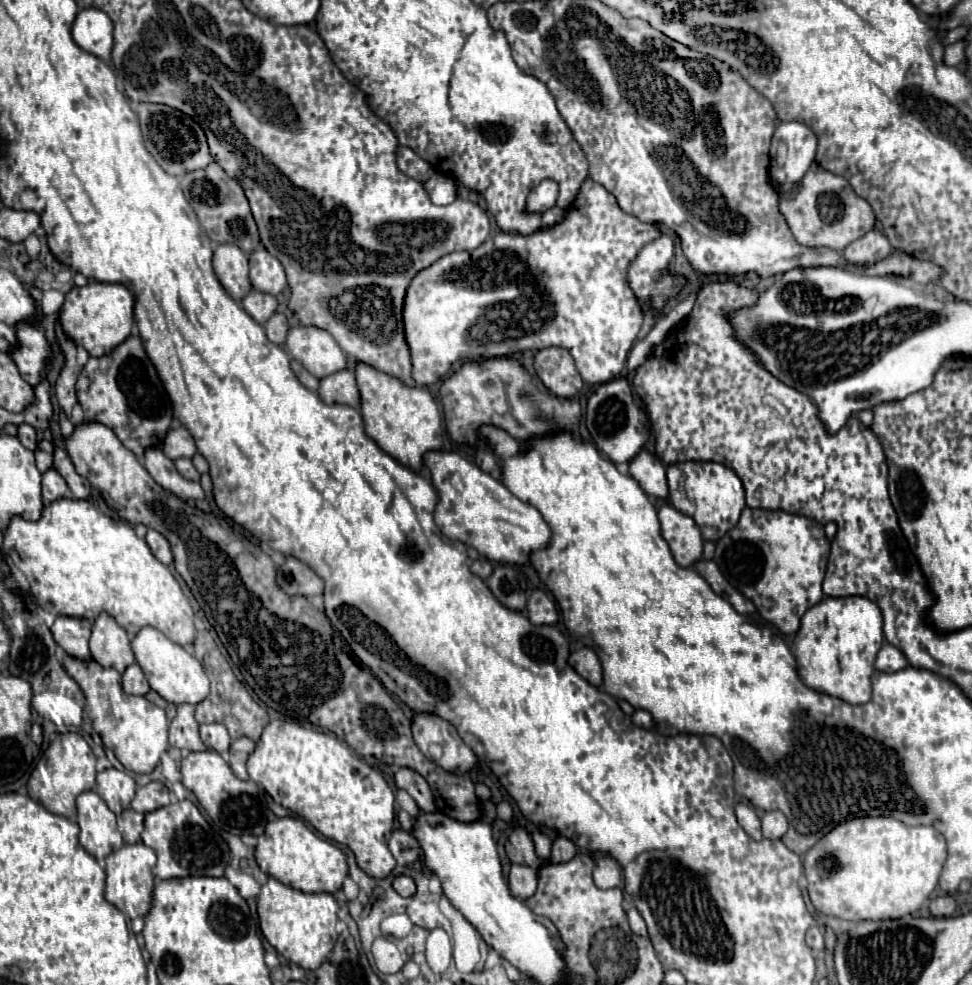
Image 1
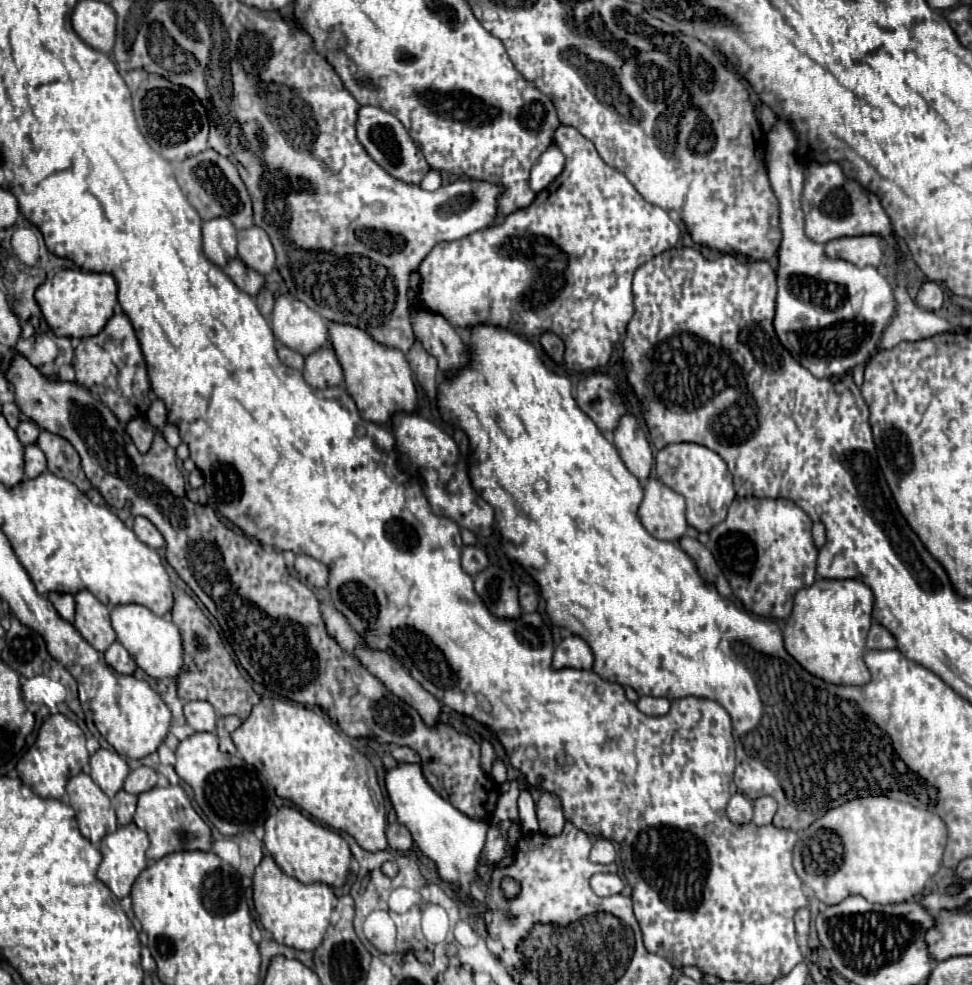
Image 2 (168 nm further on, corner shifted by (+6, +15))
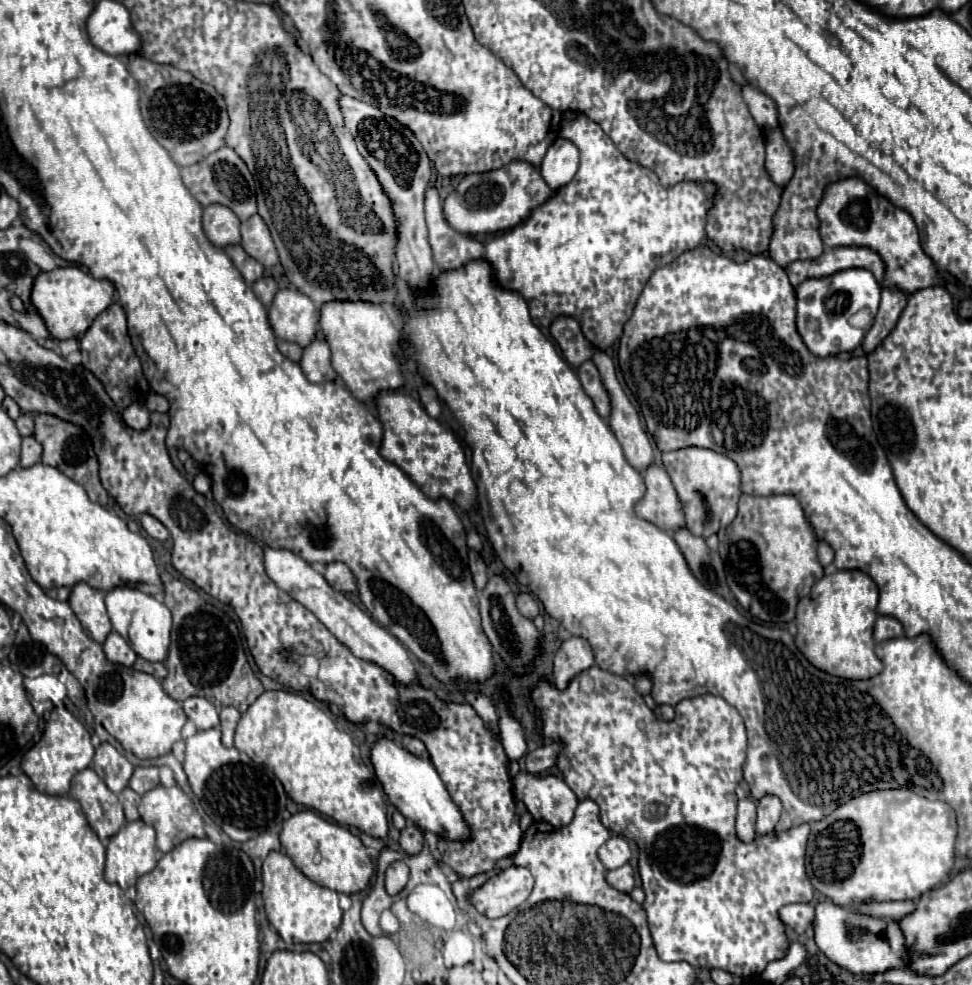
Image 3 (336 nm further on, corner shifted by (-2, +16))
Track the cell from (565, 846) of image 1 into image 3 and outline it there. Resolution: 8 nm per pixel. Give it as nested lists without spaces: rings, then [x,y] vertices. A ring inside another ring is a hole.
[[[517,774],[513,788],[515,796],[525,802],[535,820],[545,820],[555,828],[567,826],[579,804],[561,776]]]

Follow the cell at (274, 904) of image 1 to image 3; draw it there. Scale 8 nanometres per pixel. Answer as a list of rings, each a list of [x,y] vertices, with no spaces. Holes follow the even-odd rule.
[[[271,852],[263,862],[263,902],[269,922],[275,926],[285,942],[325,942],[333,930],[339,928],[343,910],[339,908],[339,894],[311,882],[283,852]]]

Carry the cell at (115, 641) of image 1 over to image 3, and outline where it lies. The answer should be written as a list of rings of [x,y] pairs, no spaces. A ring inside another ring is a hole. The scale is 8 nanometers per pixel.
[[[75,584],[71,592],[69,606],[77,614],[83,630],[99,644],[111,634],[113,626],[105,608],[105,594],[101,590],[91,588],[89,584]]]

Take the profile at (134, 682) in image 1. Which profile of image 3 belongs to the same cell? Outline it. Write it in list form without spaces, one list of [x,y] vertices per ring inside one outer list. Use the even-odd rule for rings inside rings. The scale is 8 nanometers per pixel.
[[[111,632],[103,644],[103,650],[107,654],[107,658],[115,664],[123,664],[123,666],[133,666],[137,654],[133,652],[133,648],[117,634],[117,632]]]

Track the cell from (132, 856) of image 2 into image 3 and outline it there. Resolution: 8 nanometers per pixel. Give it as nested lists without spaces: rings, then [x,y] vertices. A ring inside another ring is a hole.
[[[143,820],[127,822],[109,840],[109,846],[107,846],[107,862],[105,862],[105,880],[107,882],[115,882],[123,890],[127,890],[129,886],[135,886],[135,882],[143,874],[151,872],[151,868],[155,868],[159,857],[163,855],[165,854],[155,846],[155,830],[149,824],[143,824]]]

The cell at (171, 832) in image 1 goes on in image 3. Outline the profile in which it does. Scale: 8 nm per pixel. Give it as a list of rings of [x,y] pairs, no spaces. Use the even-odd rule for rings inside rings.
[[[157,786],[151,792],[147,792],[143,796],[143,802],[139,806],[139,814],[141,820],[151,820],[151,826],[157,832],[157,848],[165,854],[171,852],[171,848],[175,848],[175,844],[181,844],[183,840],[195,836],[195,838],[205,838],[205,824],[203,818],[199,816],[199,812],[195,810],[195,804],[191,802],[191,798],[179,788],[179,786]]]

